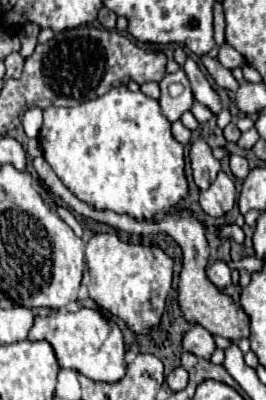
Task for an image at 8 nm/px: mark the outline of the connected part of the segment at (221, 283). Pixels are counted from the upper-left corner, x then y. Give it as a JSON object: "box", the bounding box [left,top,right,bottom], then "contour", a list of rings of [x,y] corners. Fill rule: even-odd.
{"box":[207,260,231,290],"contour":[[[217,260],[213,266],[207,268],[207,278],[209,278],[219,290],[223,290],[225,286],[231,284],[231,268],[229,268],[223,260]]]}

